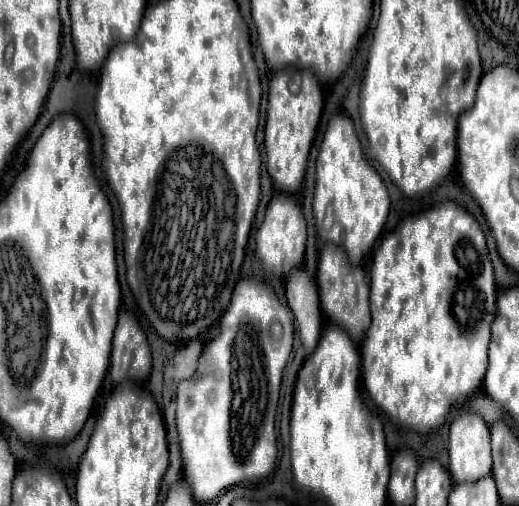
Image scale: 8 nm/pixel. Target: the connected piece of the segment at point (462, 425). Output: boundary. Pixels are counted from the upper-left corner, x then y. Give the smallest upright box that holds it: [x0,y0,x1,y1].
[450,410,492,482]

